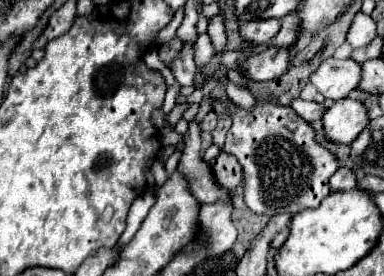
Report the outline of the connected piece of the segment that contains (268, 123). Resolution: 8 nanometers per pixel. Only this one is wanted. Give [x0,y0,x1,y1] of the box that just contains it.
[224,103,338,215]

